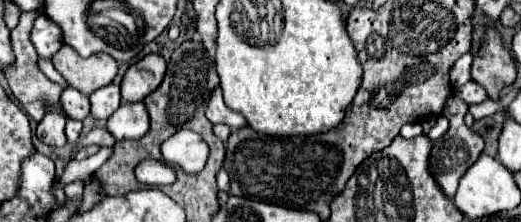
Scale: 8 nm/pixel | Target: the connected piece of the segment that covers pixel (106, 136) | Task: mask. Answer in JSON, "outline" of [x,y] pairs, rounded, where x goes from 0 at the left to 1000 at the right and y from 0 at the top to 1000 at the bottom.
{"outline":[[[180,577],[173,586],[150,649],[150,667],[142,685],[150,685],[157,658],[169,658],[169,649],[188,649],[188,658],[219,658],[219,613],[203,586],[203,577]]]}

